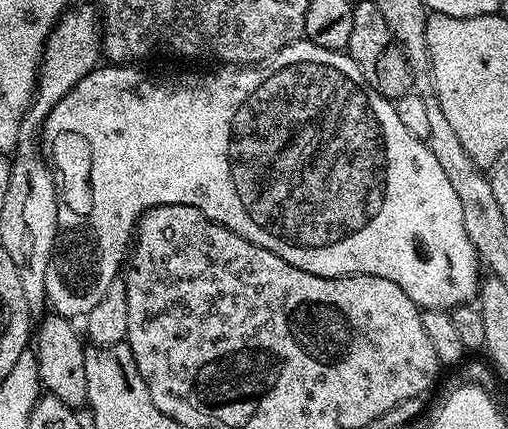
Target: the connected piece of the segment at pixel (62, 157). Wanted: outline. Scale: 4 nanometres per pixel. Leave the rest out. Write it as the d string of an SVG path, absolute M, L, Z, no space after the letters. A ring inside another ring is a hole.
M300 41L281 49L262 66L223 65L215 69L219 71L191 71L187 76L179 75L176 79L158 79L155 75L146 75L139 71L143 69L135 65L103 66L96 66L94 71L77 81L77 85L73 85L73 89L65 93L65 97L61 97L57 105L53 105L43 123L41 139L62 187L59 237L55 240L55 247L49 257L49 269L45 269L45 293L54 314L86 317L89 309L93 309L93 305L97 305L97 301L105 297L105 289L109 289L109 285L120 278L140 215L149 207L160 207L166 203L193 205L201 209L205 217L237 233L237 237L245 237L245 241L261 245L261 249L269 249L269 253L277 253L277 257L289 261L289 265L297 265L297 269L302 271L326 279L340 279L343 275L385 277L385 281L393 281L393 285L400 287L405 297L413 300L420 309L445 311L470 304L478 296L481 282L479 252L469 239L469 233L465 231L461 201L457 201L457 193L453 190L453 185L449 185L445 169L441 169L441 164L437 157L433 157L426 142L413 137L413 133L409 133L409 129L401 125L394 102L377 93L377 89L373 89L373 85L365 81L361 69L357 69L350 55Z

